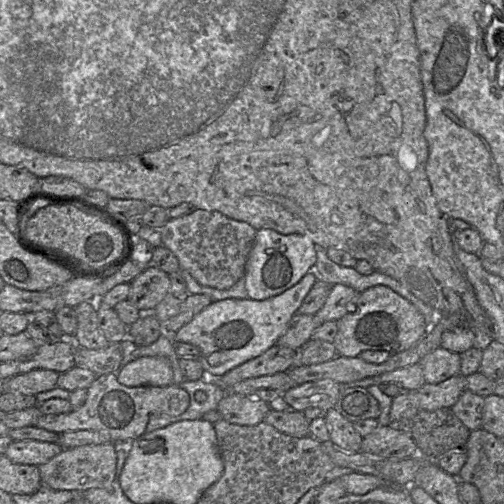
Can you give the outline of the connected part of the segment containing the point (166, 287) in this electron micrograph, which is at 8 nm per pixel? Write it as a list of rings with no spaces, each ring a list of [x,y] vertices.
[[[149,265],[131,283],[128,300],[141,313],[153,312],[155,307],[170,293],[170,276]]]

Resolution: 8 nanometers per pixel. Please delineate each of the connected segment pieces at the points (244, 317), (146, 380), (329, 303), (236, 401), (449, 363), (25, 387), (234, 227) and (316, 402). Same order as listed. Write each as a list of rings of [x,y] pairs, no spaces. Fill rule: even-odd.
[[[308,271],[294,286],[284,292],[264,300],[225,299],[213,301],[194,318],[180,328],[174,335],[174,342],[185,342],[197,346],[201,351],[200,362],[204,369],[204,377],[215,381],[239,365],[254,359],[277,344],[292,317],[297,313],[304,298],[318,280],[315,271]]]
[[[159,356],[138,358],[122,366],[116,375],[119,383],[128,387],[165,387],[174,384],[170,362]]]
[[[344,284],[331,285],[324,306],[313,315],[315,322],[319,325],[331,320],[338,321],[349,312],[358,294],[353,288]]]
[[[227,393],[217,406],[217,411],[224,420],[241,426],[264,422],[269,410],[268,403],[263,400],[234,393]]]
[[[438,347],[417,363],[425,382],[437,384],[460,374],[460,354]]]
[[[33,370],[4,380],[3,392],[36,396],[57,387],[60,374],[52,370]]]
[[[203,209],[170,218],[159,230],[162,245],[176,256],[180,269],[188,271],[199,284],[218,290],[229,289],[245,275],[246,263],[257,232],[246,222]]]
[[[331,379],[307,382],[288,390],[283,399],[297,412],[309,408],[328,411],[334,408],[340,394],[340,384]]]

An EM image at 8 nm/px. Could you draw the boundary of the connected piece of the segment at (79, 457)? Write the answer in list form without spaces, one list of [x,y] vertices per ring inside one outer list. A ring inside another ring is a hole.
[[[114,442],[63,449],[47,463],[38,466],[41,483],[56,491],[106,489],[112,486],[116,473],[117,454]]]

